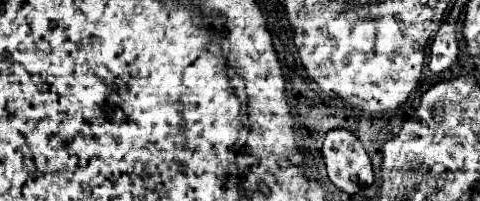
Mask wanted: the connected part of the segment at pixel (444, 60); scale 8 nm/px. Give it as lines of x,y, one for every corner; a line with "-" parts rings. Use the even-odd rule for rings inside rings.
446,19
438,29
432,47
430,47
430,61
428,69
434,73
446,71
458,59
458,19

